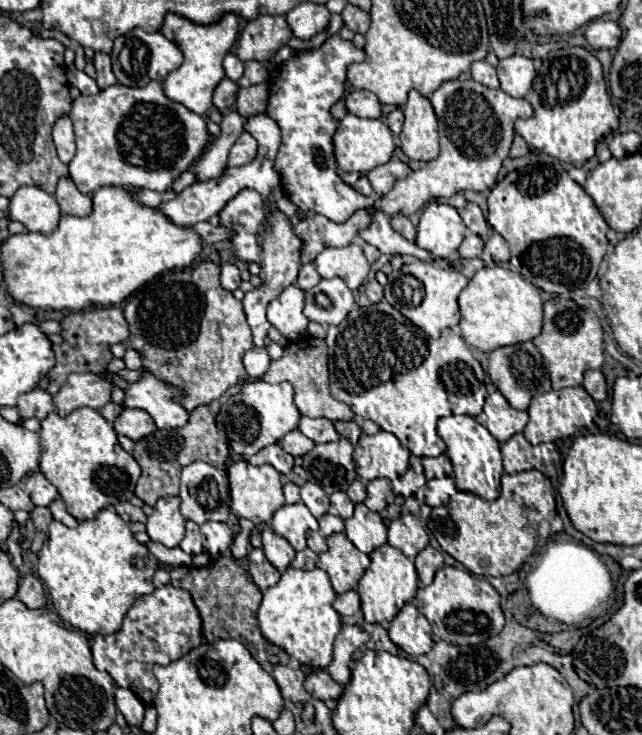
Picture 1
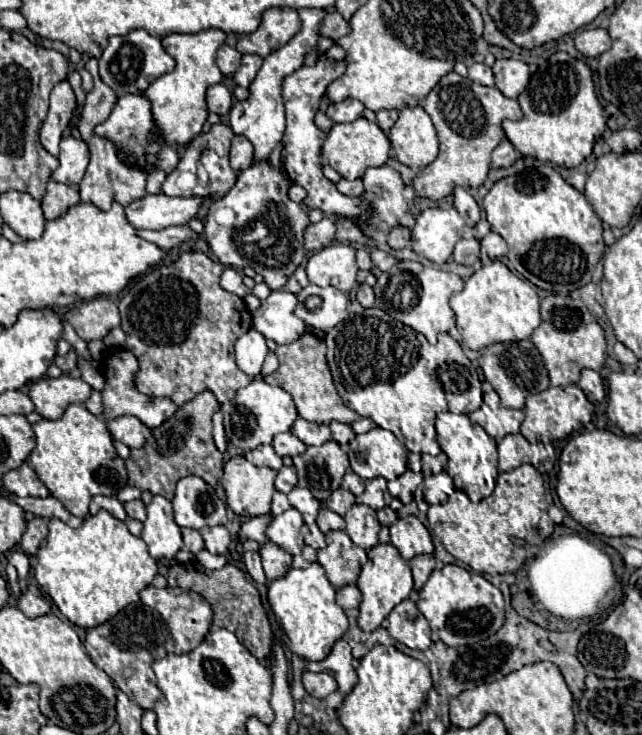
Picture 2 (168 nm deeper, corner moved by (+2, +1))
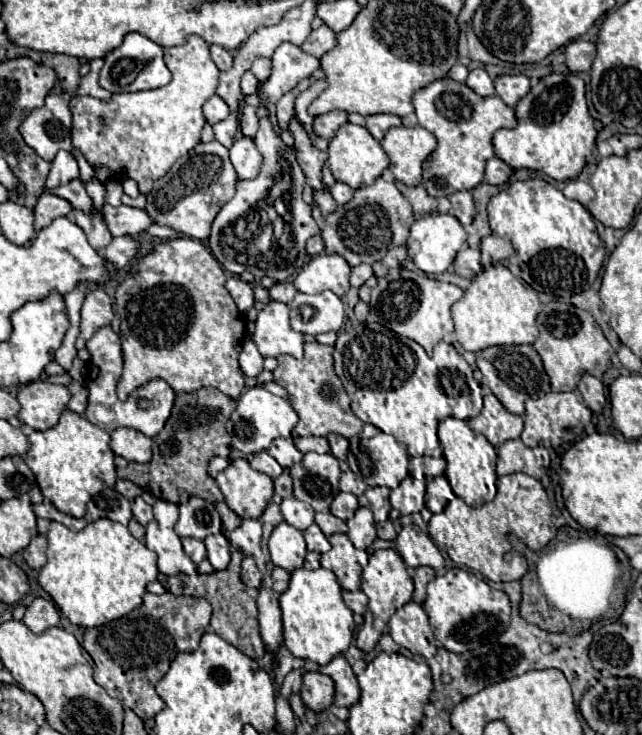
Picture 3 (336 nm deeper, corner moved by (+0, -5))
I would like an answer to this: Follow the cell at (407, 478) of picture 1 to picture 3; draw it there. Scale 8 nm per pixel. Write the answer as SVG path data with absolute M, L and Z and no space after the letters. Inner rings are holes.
M407 476L398 486L391 490L389 500L391 507L401 515L420 512L425 507L426 484Z

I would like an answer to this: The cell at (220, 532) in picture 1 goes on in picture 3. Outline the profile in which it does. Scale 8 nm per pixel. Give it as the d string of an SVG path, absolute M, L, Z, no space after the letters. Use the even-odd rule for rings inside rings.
M214 534L204 540L206 550L208 550L208 560L214 570L226 570L230 564L230 542L226 540L224 534Z

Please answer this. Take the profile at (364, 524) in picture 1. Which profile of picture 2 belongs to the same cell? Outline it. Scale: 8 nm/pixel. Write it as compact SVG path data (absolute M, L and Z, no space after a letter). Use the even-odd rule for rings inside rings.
M354 504L350 512L346 512L344 520L346 520L346 534L356 546L368 550L378 544L380 522L376 518L376 512L370 506Z

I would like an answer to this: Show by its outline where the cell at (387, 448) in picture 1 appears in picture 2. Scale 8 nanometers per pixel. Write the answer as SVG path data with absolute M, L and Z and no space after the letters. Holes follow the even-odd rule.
M374 428L366 434L358 434L350 442L348 458L350 468L362 478L386 478L394 480L406 470L406 456L408 448L384 428Z

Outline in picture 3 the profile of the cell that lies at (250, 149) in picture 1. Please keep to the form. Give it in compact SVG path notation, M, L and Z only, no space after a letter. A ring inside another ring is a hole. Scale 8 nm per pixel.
M244 136L234 140L234 144L230 148L230 160L232 160L240 180L256 178L256 174L260 172L260 166L262 166L262 158L260 158L260 152L256 150L254 140L244 138Z

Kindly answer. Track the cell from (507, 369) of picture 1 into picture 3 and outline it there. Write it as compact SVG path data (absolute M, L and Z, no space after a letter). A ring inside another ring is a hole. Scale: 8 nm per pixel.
M492 346L476 354L478 368L482 372L482 384L504 404L512 414L524 414L524 402L528 398L540 398L550 392L550 380L542 368L542 360L532 346Z

